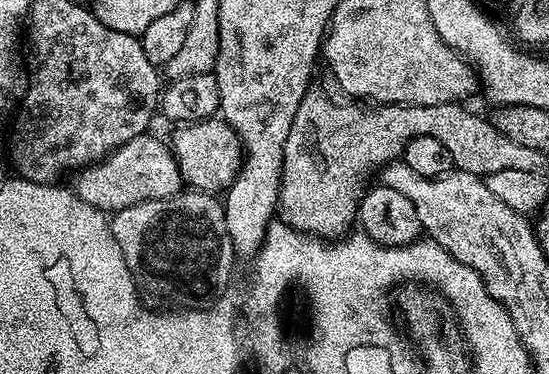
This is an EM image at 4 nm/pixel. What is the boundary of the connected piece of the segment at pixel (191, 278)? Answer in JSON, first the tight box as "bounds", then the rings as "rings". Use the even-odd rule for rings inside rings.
{"bounds":[110,189,238,309],"rings":[[[184,189],[169,199],[124,207],[110,222],[132,280],[150,298],[161,299],[172,309],[195,309],[211,307],[231,288],[232,266],[238,256],[226,233],[224,204],[215,194]]]}

